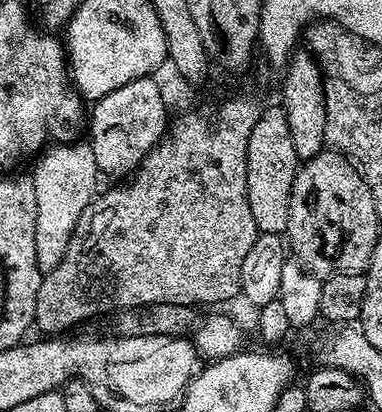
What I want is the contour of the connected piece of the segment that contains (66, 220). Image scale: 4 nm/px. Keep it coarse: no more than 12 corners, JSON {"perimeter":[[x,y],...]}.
{"perimeter":[[51,144],[32,170],[36,261],[64,259],[99,188],[89,144]]}

